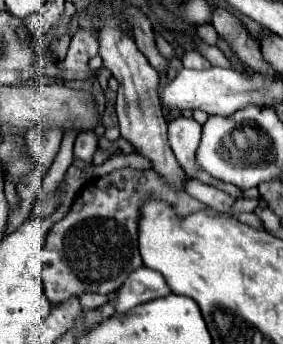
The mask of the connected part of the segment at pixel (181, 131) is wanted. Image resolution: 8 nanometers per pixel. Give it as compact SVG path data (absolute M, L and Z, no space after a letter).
M176 115L176 117L172 117L168 121L168 141L170 141L170 147L172 147L178 163L184 167L184 171L188 173L188 177L202 179L204 183L214 185L218 189L224 189L232 197L240 199L242 197L242 191L238 187L234 187L230 183L224 183L224 181L218 181L218 179L210 177L208 173L196 169L194 151L196 151L196 145L200 143L200 133L202 133L202 125L196 123L192 117Z

